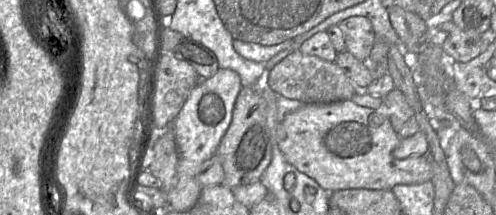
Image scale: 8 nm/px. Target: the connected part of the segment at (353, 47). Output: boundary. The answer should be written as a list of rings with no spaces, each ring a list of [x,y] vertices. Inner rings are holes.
[[[363,16],[349,17],[340,22],[346,50],[361,62],[366,62],[375,43],[371,22]]]

